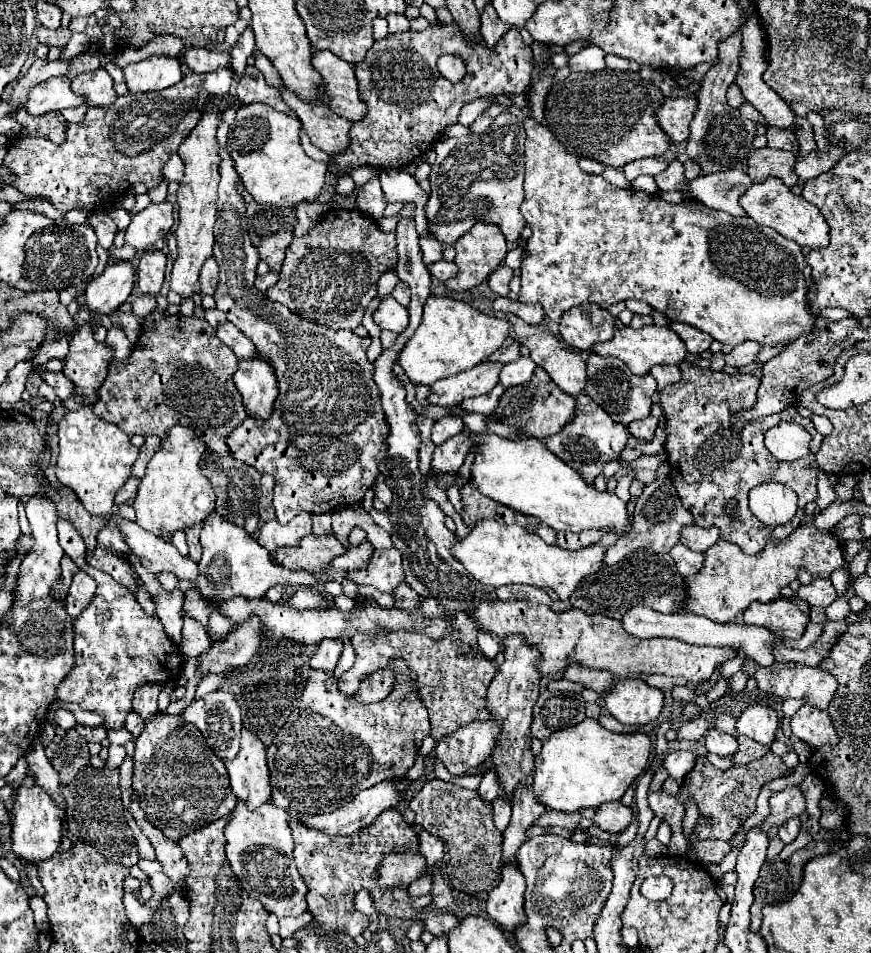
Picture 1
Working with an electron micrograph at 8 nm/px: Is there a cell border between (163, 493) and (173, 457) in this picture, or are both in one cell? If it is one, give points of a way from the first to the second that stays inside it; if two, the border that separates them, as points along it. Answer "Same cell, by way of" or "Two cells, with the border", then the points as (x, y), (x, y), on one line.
Same cell, by way of (176, 476)

